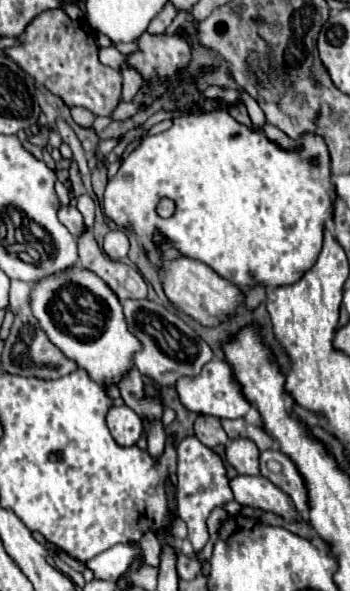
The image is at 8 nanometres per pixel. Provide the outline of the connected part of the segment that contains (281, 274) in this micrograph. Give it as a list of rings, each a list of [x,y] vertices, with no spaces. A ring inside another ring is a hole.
[[[218,110],[218,112],[212,112],[212,114],[190,112],[186,116],[176,118],[174,120],[174,126],[170,130],[160,132],[160,134],[152,134],[152,136],[144,136],[142,142],[140,142],[140,146],[128,158],[124,158],[118,174],[106,186],[106,192],[104,192],[104,212],[118,226],[132,230],[140,238],[140,244],[142,244],[148,260],[154,266],[162,266],[160,244],[152,240],[154,232],[160,230],[160,234],[164,236],[164,240],[170,242],[174,246],[174,250],[180,252],[180,256],[186,256],[186,258],[192,258],[192,260],[198,260],[198,262],[208,264],[218,276],[222,276],[224,280],[232,282],[232,284],[236,284],[240,288],[252,288],[252,286],[278,288],[278,286],[294,284],[294,282],[298,282],[304,276],[306,270],[310,270],[314,266],[314,262],[316,262],[316,258],[318,258],[318,254],[322,250],[326,220],[334,212],[334,190],[330,188],[330,176],[332,176],[332,172],[330,172],[330,154],[328,154],[328,148],[326,148],[324,140],[320,136],[316,136],[316,134],[302,134],[302,138],[298,142],[300,142],[298,148],[284,150],[276,142],[268,140],[266,134],[260,128],[250,130],[244,124],[236,122],[228,114],[228,110]],[[162,198],[170,198],[174,202],[174,206],[176,206],[176,210],[174,210],[174,214],[170,218],[160,218],[158,212],[156,212],[156,206],[158,206],[158,202]]]

